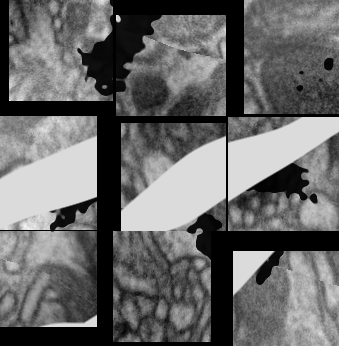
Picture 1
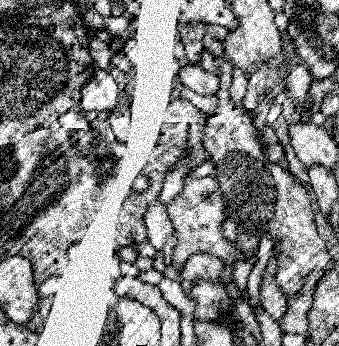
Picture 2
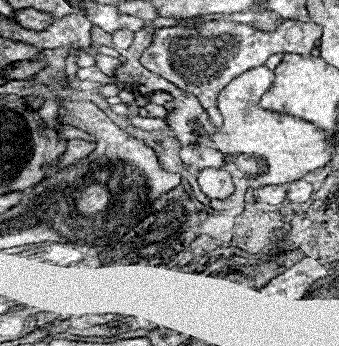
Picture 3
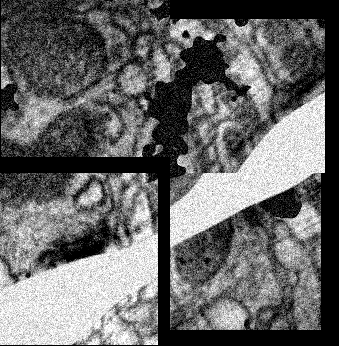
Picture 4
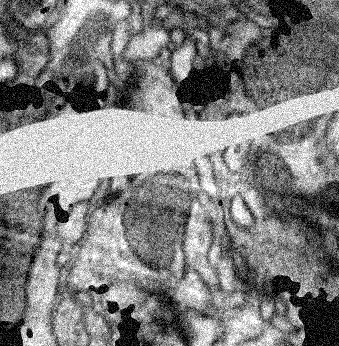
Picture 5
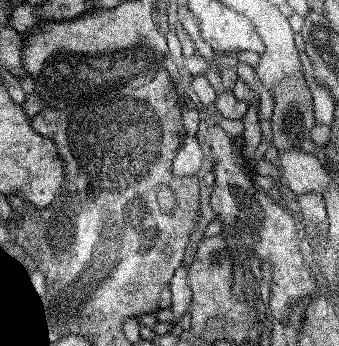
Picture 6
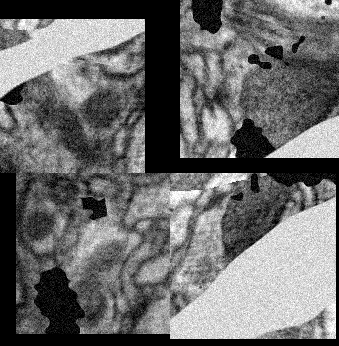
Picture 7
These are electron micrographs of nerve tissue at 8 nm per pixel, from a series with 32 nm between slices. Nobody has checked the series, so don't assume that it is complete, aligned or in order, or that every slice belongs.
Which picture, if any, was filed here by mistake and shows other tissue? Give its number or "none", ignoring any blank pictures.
3

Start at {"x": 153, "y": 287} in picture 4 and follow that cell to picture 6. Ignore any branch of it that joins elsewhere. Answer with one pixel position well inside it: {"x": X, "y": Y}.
{"x": 210, "y": 277}

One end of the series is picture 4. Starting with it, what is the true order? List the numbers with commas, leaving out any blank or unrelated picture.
4, 5, 7, 1, 2, 6

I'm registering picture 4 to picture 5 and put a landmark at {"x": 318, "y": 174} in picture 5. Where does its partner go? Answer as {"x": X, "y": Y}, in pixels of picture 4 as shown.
{"x": 17, "y": 130}

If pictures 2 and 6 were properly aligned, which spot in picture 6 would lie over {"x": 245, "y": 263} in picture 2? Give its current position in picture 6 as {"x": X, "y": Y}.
{"x": 255, "y": 322}

